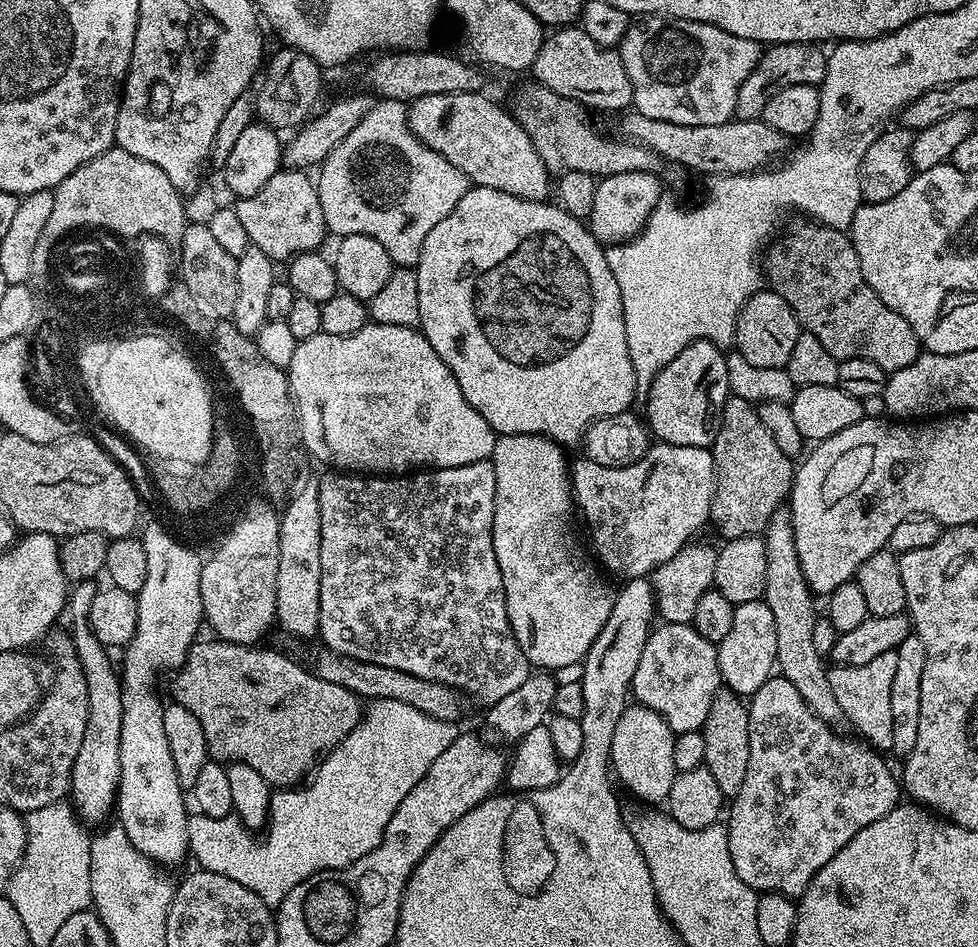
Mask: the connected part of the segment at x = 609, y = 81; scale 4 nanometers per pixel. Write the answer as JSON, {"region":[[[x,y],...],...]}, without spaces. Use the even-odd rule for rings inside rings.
{"region":[[[560,26],[555,29],[556,32],[545,39],[544,45],[538,50],[538,58],[534,58],[530,69],[530,76],[541,88],[548,88],[554,94],[565,96],[571,100],[577,100],[589,110],[601,108],[604,112],[623,113],[632,108],[632,87],[630,78],[626,74],[626,66],[622,66],[622,58],[619,51],[603,48],[586,34],[583,28],[579,26]]]}

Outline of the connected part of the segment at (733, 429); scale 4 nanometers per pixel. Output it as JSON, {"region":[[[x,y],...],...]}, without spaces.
{"region":[[[729,395],[728,401],[724,403],[720,430],[714,438],[710,451],[716,471],[716,485],[710,506],[711,527],[716,527],[724,540],[763,533],[768,519],[789,499],[794,475],[793,457],[782,454],[782,450],[778,450],[774,438],[766,434],[766,426],[762,426],[762,418],[758,418],[753,404],[734,395]]]}

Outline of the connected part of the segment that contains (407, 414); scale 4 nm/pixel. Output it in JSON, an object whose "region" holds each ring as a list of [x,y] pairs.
{"region":[[[369,322],[369,324],[368,324],[368,325],[367,325],[367,326],[366,326],[366,327],[364,327],[364,328],[363,328],[363,329],[362,329],[362,330],[358,330],[358,334],[350,334],[350,335],[349,335],[349,336],[339,336],[339,335],[338,335],[338,334],[326,334],[326,333],[325,333],[325,332],[319,332],[319,333],[318,333],[318,334],[317,334],[317,336],[315,336],[315,337],[314,337],[314,338],[306,338],[306,339],[305,339],[305,340],[301,340],[301,341],[299,341],[299,344],[298,344],[298,346],[297,346],[297,348],[296,348],[296,349],[295,349],[295,350],[294,350],[294,356],[293,356],[293,358],[291,358],[291,360],[290,360],[290,364],[289,364],[289,365],[288,365],[288,367],[287,367],[287,369],[286,369],[286,371],[287,371],[287,373],[288,373],[288,378],[289,378],[289,390],[290,390],[290,392],[291,392],[291,396],[292,396],[292,398],[293,398],[293,401],[294,401],[294,411],[295,411],[295,412],[296,412],[296,413],[297,413],[297,415],[298,415],[298,416],[299,416],[299,418],[300,418],[300,426],[301,426],[301,438],[302,438],[302,440],[303,440],[303,451],[304,451],[304,452],[305,452],[305,453],[307,453],[307,455],[308,455],[308,456],[309,456],[309,454],[310,454],[310,455],[312,455],[312,456],[317,456],[317,458],[318,458],[318,459],[320,459],[320,460],[321,460],[321,462],[322,462],[322,463],[324,463],[324,464],[328,464],[328,465],[324,465],[324,466],[331,466],[331,467],[332,467],[332,468],[333,468],[333,469],[336,469],[336,470],[347,470],[347,471],[348,471],[348,472],[349,472],[349,473],[352,473],[352,474],[408,474],[408,473],[411,473],[411,472],[412,472],[412,471],[413,471],[413,470],[431,470],[431,469],[433,469],[433,468],[453,468],[453,467],[454,467],[454,466],[466,466],[466,465],[467,465],[467,464],[473,464],[473,463],[474,463],[474,462],[482,462],[482,461],[483,461],[483,460],[487,460],[487,459],[489,459],[489,457],[491,457],[491,455],[492,455],[492,451],[493,451],[493,450],[494,450],[494,446],[495,446],[495,445],[496,445],[496,437],[497,437],[497,433],[495,433],[495,432],[493,432],[493,431],[492,431],[492,427],[491,427],[491,426],[489,426],[489,424],[488,424],[488,423],[487,423],[487,422],[486,422],[486,418],[482,418],[482,414],[478,414],[478,410],[474,410],[474,406],[470,406],[470,402],[466,402],[466,398],[465,398],[465,397],[464,397],[464,395],[463,395],[463,394],[462,394],[462,386],[458,386],[458,382],[457,382],[457,381],[456,381],[456,379],[455,379],[455,378],[454,378],[454,374],[453,374],[453,373],[452,373],[452,371],[451,371],[451,370],[450,370],[450,366],[446,366],[446,362],[442,362],[442,358],[438,358],[438,353],[436,353],[436,352],[435,352],[435,350],[434,350],[434,346],[430,346],[430,342],[429,342],[429,341],[428,341],[428,340],[427,340],[427,338],[425,338],[425,337],[424,337],[424,334],[423,334],[423,332],[421,332],[421,331],[420,331],[420,329],[419,329],[419,327],[414,327],[414,328],[407,328],[407,327],[406,327],[406,326],[386,326],[386,325],[385,325],[385,324],[377,324],[377,323],[375,323],[375,322]]]}

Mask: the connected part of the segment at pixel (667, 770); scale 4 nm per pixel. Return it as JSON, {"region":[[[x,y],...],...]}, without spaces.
{"region":[[[630,704],[625,708],[621,718],[618,719],[618,726],[615,727],[613,746],[610,753],[610,768],[616,776],[637,796],[645,800],[645,805],[660,806],[665,803],[670,794],[670,786],[674,786],[674,778],[677,771],[674,766],[674,742],[676,736],[670,730],[670,726],[654,710],[644,705]]]}

